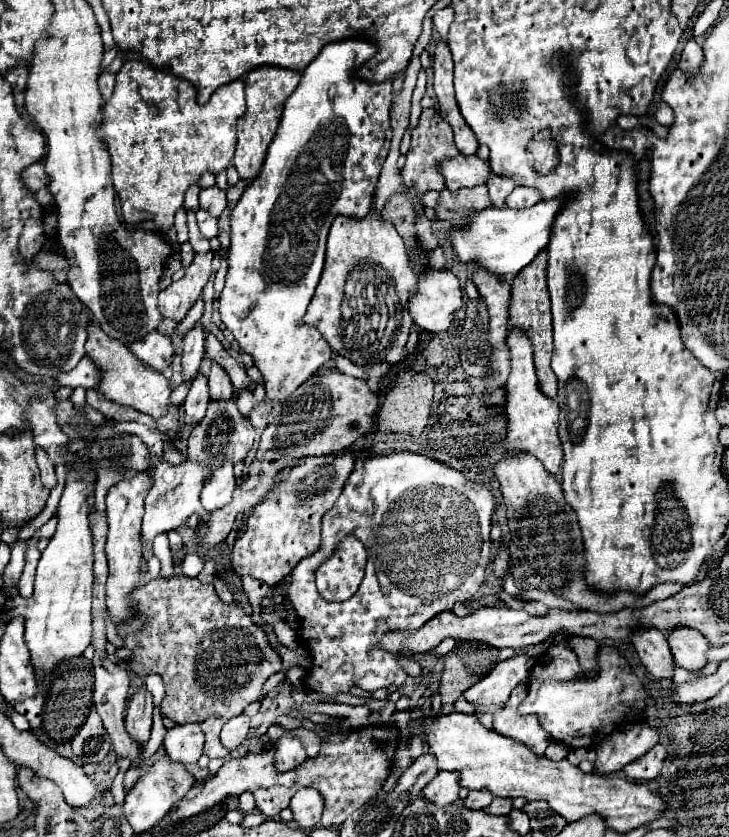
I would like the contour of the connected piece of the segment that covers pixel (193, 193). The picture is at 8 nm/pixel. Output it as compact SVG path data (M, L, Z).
M194 185L194 187L190 187L188 191L186 191L186 199L184 199L184 207L188 209L188 211L198 211L200 209L200 203L198 203L198 191L200 191L200 185Z

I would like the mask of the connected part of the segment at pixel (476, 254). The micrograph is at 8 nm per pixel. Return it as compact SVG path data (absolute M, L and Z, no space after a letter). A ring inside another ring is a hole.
M562 199L554 201L540 201L526 209L484 209L470 217L470 223L450 231L452 245L456 255L462 263L472 265L478 263L480 267L496 273L496 275L518 275L532 259L548 247L550 229L554 217L562 209Z

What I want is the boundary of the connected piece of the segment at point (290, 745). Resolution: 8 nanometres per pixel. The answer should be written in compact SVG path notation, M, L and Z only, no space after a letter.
M286 733L282 735L276 745L274 745L274 767L278 769L278 773L286 773L298 765L302 765L302 761L306 761L306 749L302 745L302 741L294 735L294 733Z

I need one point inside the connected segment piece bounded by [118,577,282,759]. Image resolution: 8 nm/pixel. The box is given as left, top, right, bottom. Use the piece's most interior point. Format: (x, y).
(184, 633)

